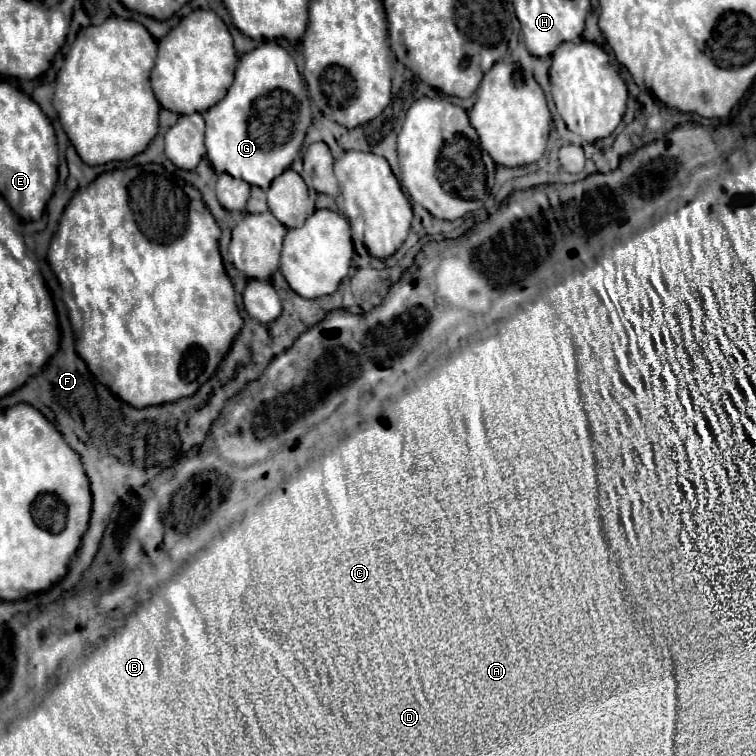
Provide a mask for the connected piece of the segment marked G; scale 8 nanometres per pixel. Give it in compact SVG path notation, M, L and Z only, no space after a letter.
M265 42L263 46L243 54L239 58L235 80L227 92L227 96L211 106L207 112L203 112L203 118L207 122L205 132L205 148L207 158L217 174L231 174L235 178L241 178L249 182L251 186L259 186L263 190L269 188L271 180L275 176L283 174L287 168L291 168L293 160L301 152L301 144L305 138L305 132L311 124L311 108L307 102L307 94L301 82L301 76L297 72L297 66L289 52L281 48L277 42Z

